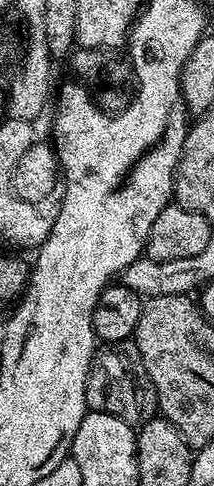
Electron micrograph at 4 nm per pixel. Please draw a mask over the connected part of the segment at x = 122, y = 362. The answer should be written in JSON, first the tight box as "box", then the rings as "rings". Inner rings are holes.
{"box":[85,347,158,427],"rings":[[[109,347],[106,353],[98,352],[89,365],[89,374],[85,384],[85,404],[94,413],[115,415],[123,423],[140,427],[146,425],[152,417],[158,416],[157,392],[151,375],[143,363],[132,352],[120,353],[120,348]]]}

